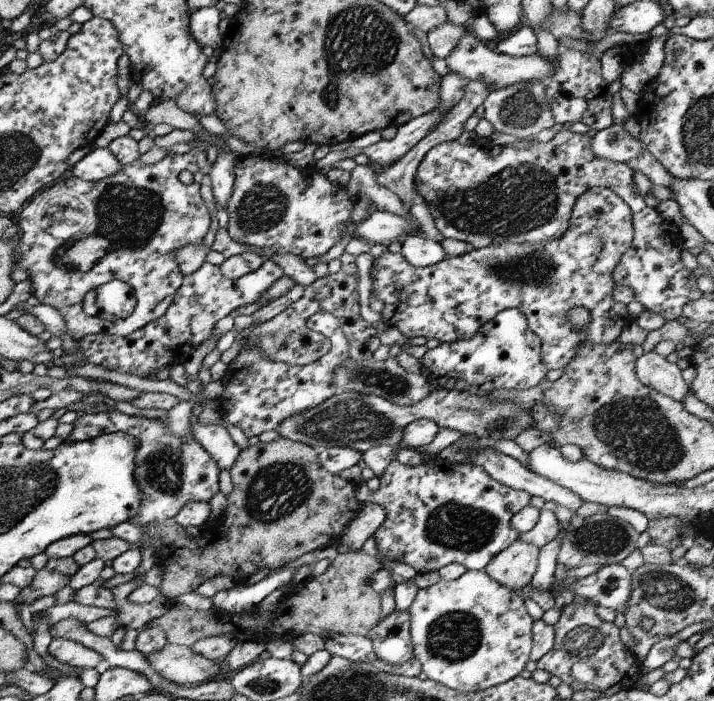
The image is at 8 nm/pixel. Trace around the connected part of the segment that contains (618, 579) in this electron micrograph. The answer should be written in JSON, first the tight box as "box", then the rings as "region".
{"box":[561,563,631,616],"region":[[[620,563],[601,566],[595,574],[577,578],[571,584],[561,580],[561,584],[571,590],[573,596],[580,596],[592,604],[611,608],[625,616],[627,600],[631,596],[631,572]]]}

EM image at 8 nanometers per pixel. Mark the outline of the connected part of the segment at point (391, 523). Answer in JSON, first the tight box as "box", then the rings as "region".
{"box":[355,457,530,573],"region":[[[434,457],[432,461],[428,464],[420,463],[417,466],[405,466],[399,464],[396,459],[391,460],[383,474],[379,479],[379,488],[377,490],[369,490],[364,482],[359,482],[355,486],[355,498],[359,500],[359,503],[364,504],[377,504],[385,510],[385,519],[382,524],[373,532],[373,540],[375,541],[375,547],[377,548],[377,553],[382,554],[383,558],[386,557],[390,561],[395,563],[403,563],[409,565],[417,573],[426,573],[438,571],[447,566],[447,564],[456,563],[460,566],[463,566],[466,570],[479,571],[485,568],[485,566],[492,560],[493,556],[499,554],[501,550],[505,550],[513,540],[517,539],[518,533],[511,528],[509,520],[514,513],[519,510],[522,510],[525,506],[528,505],[530,496],[527,495],[524,491],[519,491],[511,489],[507,486],[503,486],[499,482],[490,478],[479,466],[468,464],[450,464],[442,463],[441,459]]]}

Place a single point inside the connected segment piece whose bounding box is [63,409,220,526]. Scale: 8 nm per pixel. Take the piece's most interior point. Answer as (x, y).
(171, 473)

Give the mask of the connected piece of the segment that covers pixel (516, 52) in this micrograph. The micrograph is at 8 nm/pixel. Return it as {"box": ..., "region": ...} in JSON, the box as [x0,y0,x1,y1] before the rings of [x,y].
{"box":[490,23,537,58],"region":[[[524,23],[519,25],[515,32],[498,36],[490,45],[495,52],[513,56],[513,58],[521,58],[521,56],[537,52],[536,36],[531,28]]]}

